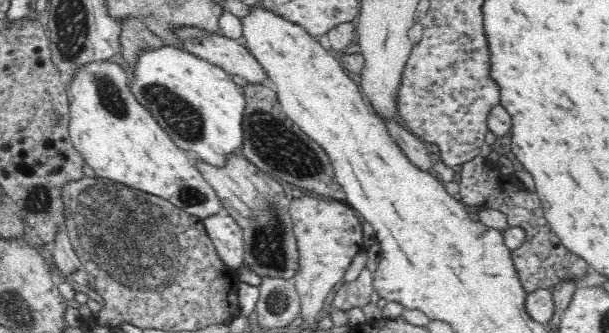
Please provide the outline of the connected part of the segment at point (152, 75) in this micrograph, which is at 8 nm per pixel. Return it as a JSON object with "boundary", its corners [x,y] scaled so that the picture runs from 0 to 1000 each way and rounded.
{"boundary":[[[271,138],[264,147],[245,147],[228,171],[228,195],[218,207],[218,243],[213,249],[215,276],[222,282],[228,309],[253,345],[268,393],[281,414],[287,438],[309,456],[317,474],[366,511],[378,477],[373,465],[392,459],[397,465],[399,423],[399,345],[402,339],[404,297],[392,279],[394,258],[386,252],[379,228],[361,201],[338,186],[291,141]]]}

